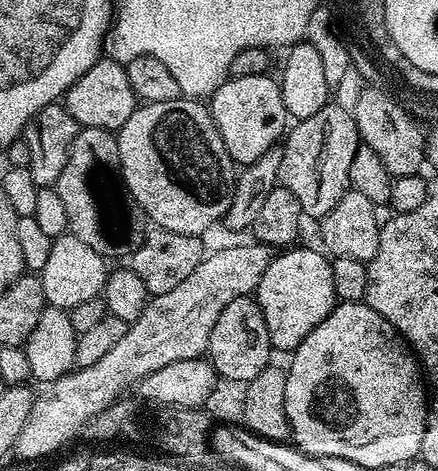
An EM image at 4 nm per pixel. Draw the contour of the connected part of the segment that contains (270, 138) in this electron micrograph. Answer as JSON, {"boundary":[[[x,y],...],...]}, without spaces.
{"boundary":[[[267,72],[256,75],[229,76],[211,94],[210,112],[222,135],[222,143],[237,166],[243,167],[260,159],[266,151],[277,148],[290,125],[286,107],[282,103],[280,82]]]}

